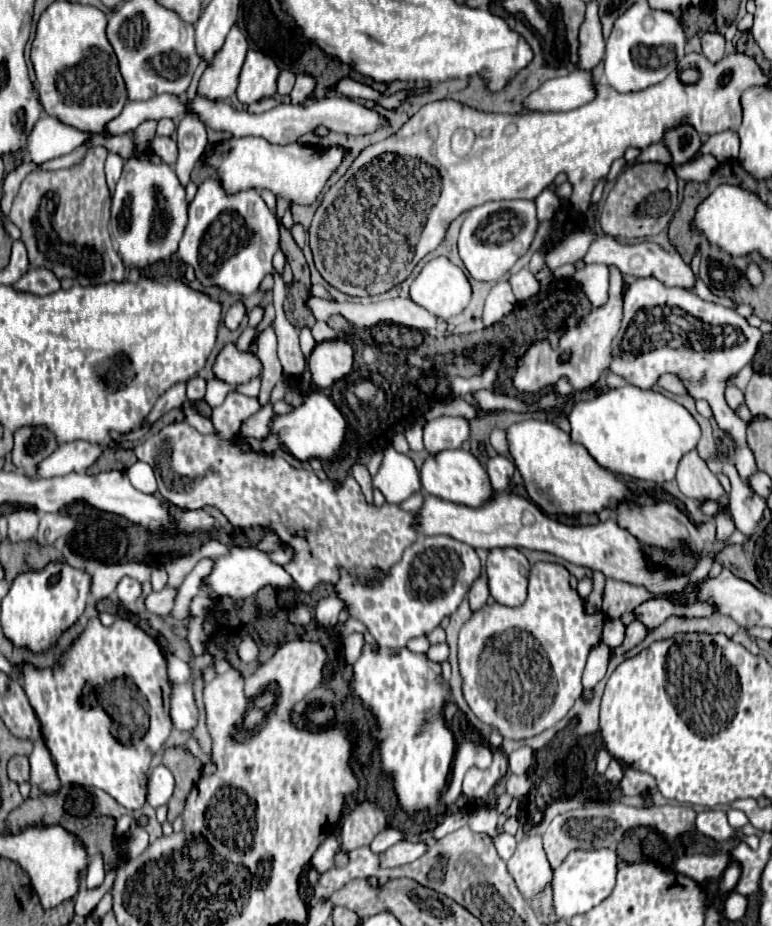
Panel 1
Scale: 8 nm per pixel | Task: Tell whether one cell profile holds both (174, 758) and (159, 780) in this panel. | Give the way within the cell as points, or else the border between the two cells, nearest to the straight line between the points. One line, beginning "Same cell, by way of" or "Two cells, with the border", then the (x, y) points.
Two cells, with the border (162, 764), (169, 768), (169, 770), (173, 773), (174, 776), (174, 790), (173, 793), (169, 795)

